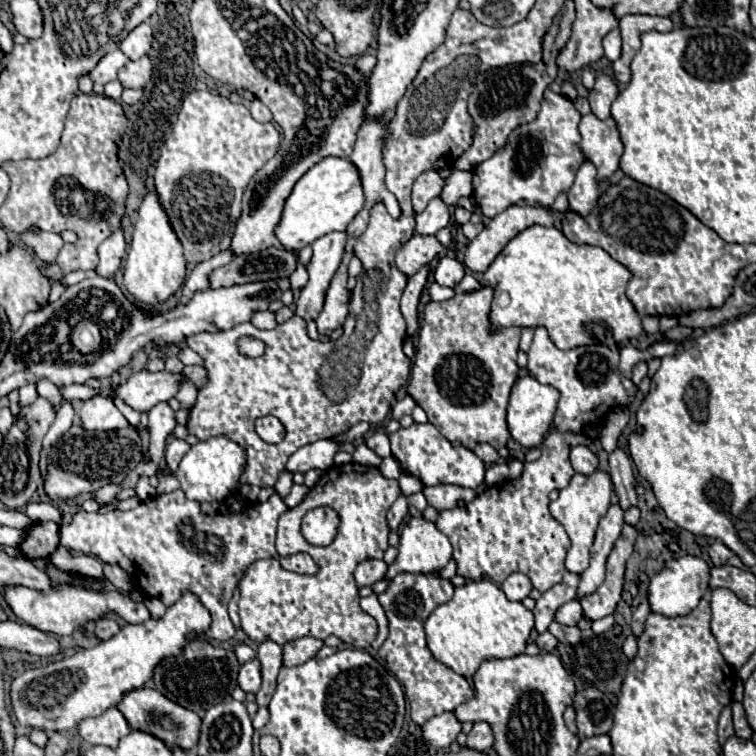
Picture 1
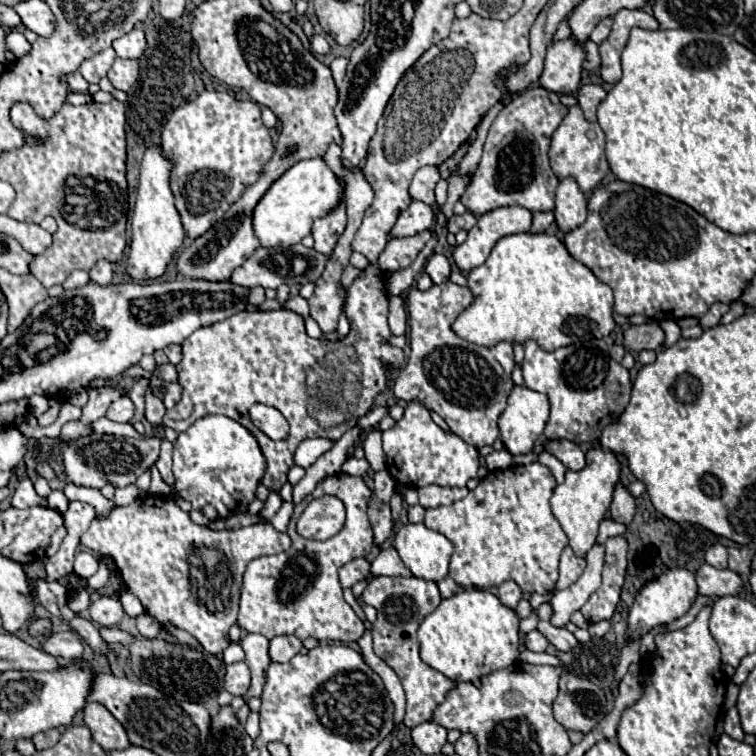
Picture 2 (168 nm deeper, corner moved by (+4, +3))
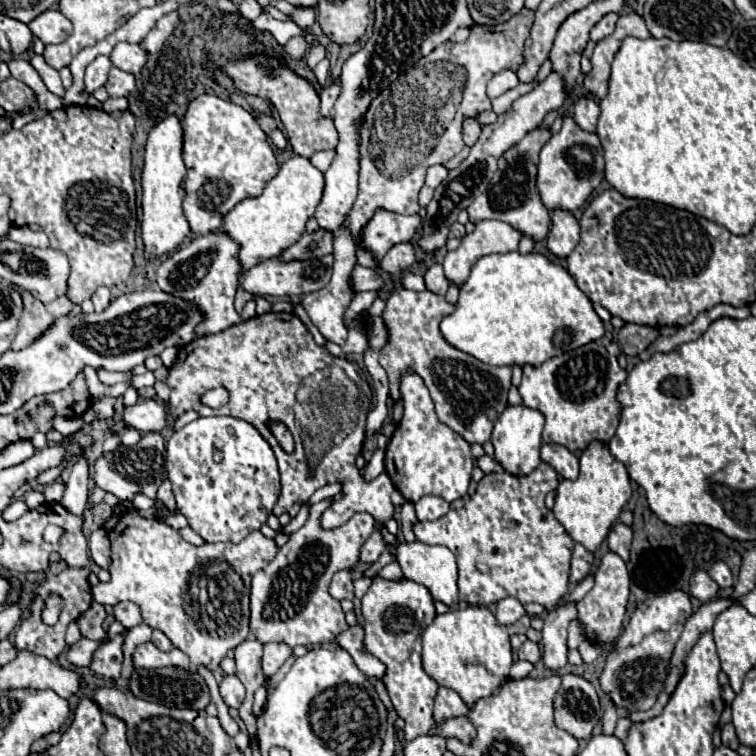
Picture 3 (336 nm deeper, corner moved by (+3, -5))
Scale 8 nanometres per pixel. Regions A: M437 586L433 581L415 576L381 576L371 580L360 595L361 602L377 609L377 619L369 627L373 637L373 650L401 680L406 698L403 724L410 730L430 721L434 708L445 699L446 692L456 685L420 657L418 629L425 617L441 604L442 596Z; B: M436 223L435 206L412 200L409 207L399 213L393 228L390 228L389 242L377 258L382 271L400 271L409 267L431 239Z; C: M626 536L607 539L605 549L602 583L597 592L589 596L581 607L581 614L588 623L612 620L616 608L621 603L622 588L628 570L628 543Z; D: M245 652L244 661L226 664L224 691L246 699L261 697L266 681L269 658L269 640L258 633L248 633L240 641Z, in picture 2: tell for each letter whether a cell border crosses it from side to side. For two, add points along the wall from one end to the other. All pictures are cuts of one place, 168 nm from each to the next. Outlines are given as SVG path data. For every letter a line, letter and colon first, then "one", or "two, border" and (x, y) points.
A: one
B: two, border (431, 230), (425, 229), (416, 234), (390, 238)
C: one
D: two, border (244, 661), (249, 671), (249, 685), (244, 696)

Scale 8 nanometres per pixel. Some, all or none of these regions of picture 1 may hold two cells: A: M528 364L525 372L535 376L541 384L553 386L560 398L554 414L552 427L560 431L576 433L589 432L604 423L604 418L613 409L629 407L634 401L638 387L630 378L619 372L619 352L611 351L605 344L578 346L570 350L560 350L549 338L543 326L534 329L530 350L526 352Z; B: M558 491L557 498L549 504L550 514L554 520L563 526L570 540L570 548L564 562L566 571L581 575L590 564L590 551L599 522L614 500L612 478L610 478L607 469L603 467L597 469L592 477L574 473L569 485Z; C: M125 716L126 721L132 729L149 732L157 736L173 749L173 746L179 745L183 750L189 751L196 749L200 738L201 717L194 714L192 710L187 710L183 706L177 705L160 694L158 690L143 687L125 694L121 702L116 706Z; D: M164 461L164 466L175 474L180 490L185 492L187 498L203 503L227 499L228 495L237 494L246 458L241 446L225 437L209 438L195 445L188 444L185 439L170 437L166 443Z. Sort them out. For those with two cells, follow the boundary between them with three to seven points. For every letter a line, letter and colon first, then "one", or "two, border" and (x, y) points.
A: one
B: one
C: one
D: two, border (191, 445), (180, 459), (174, 472)

